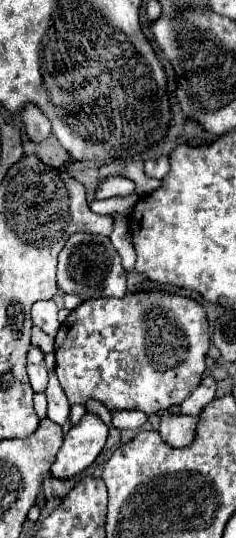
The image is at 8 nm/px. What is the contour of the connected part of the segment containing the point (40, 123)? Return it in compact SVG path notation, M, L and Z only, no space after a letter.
M27 105L25 111L21 113L21 119L25 125L25 133L33 143L41 143L51 135L51 123L43 115L43 111L39 111L39 107Z

